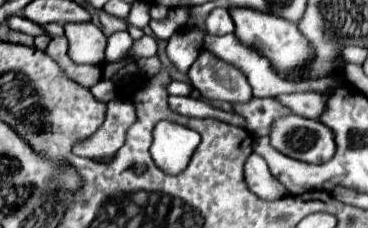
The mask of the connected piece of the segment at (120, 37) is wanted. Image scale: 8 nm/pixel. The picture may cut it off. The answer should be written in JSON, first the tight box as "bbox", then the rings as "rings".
{"bbox":[105,32,133,62],"rings":[[[115,32],[107,38],[107,48],[105,48],[105,60],[107,62],[119,62],[129,56],[133,46],[133,40],[129,32]]]}

